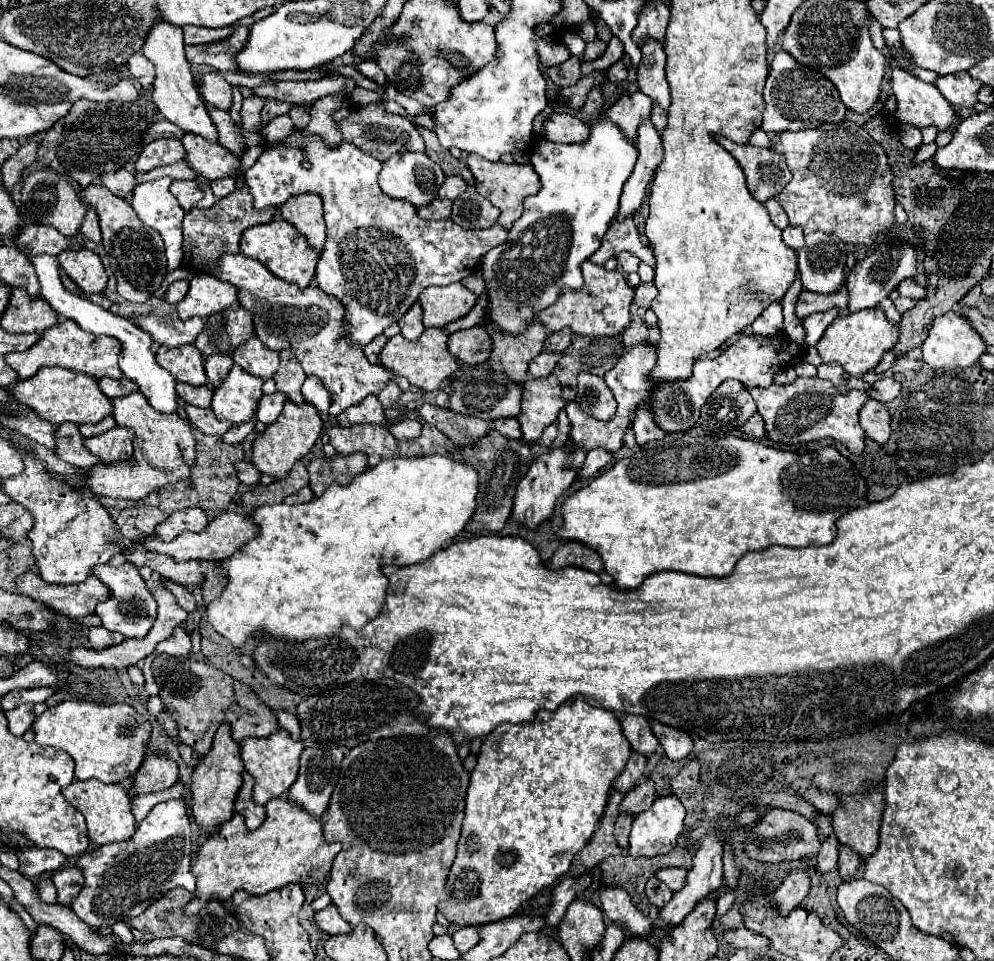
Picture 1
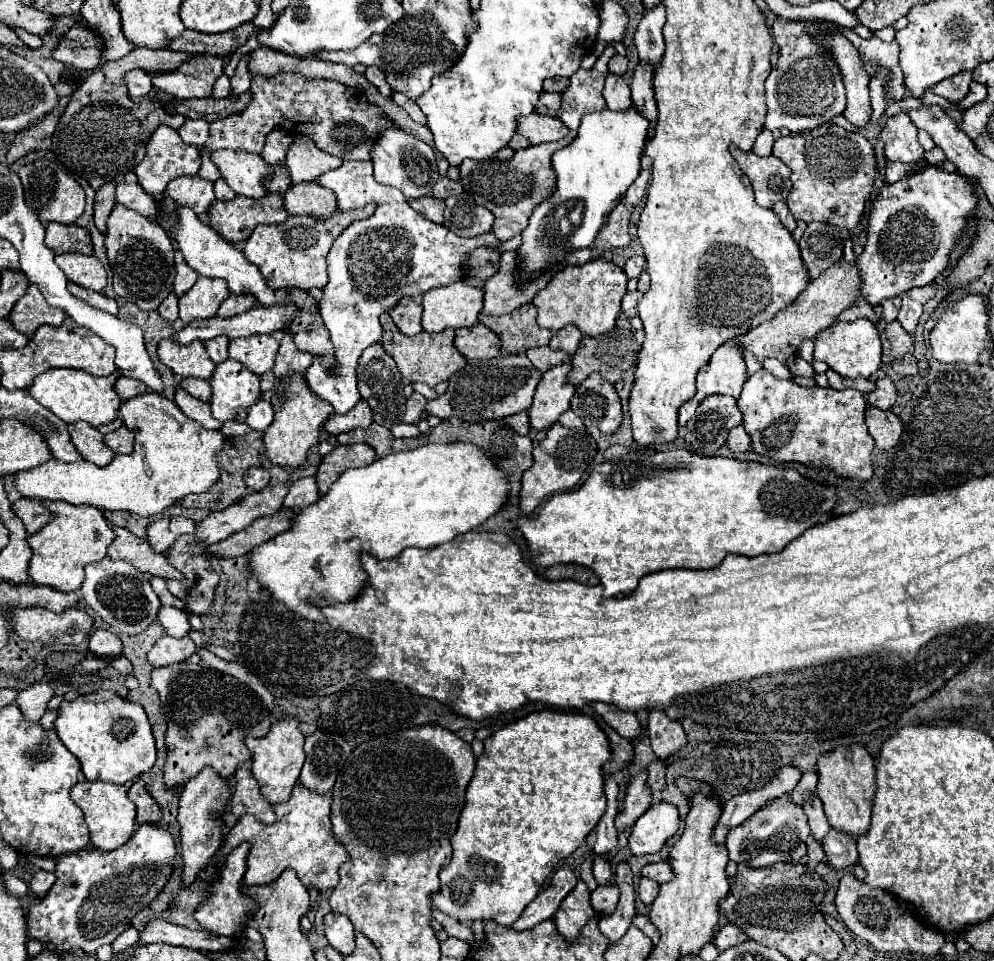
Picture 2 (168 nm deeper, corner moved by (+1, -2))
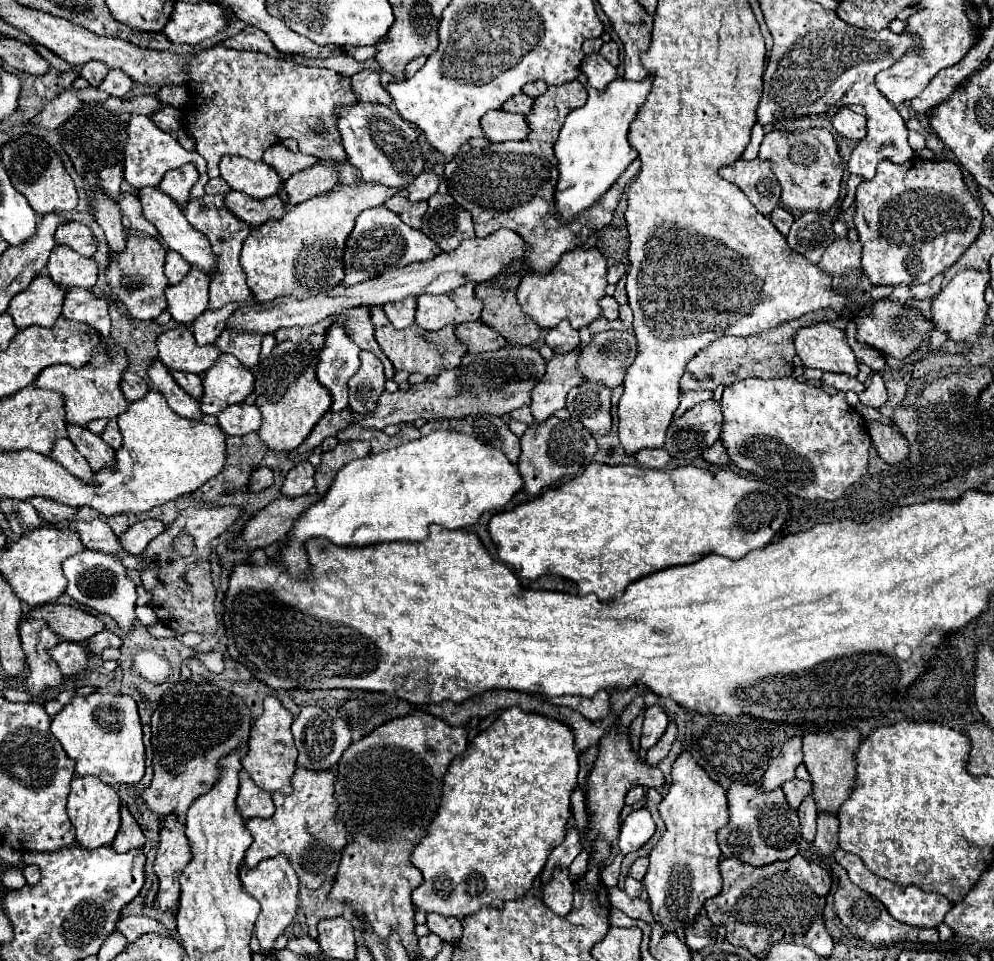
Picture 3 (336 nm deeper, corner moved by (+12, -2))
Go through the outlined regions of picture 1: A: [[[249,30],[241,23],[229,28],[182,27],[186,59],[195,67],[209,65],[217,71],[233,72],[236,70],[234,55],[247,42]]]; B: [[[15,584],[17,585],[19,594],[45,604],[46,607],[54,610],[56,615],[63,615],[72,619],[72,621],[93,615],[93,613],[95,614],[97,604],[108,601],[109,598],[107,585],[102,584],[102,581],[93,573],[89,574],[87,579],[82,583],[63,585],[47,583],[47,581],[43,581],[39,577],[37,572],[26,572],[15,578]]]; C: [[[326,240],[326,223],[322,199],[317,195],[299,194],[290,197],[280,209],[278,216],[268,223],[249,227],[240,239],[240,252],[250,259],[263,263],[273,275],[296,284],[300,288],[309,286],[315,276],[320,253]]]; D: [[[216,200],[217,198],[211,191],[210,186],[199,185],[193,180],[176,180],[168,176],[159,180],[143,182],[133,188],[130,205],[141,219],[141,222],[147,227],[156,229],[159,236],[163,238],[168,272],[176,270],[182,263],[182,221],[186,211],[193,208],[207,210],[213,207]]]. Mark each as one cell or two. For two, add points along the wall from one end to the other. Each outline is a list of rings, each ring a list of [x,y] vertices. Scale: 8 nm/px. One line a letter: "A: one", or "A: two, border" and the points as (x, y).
A: two, border (234, 26), (230, 35), (225, 38), (209, 43), (186, 45)
B: one
C: two, border (278, 216), (292, 224), (306, 242), (319, 254)
D: two, border (176, 180), (169, 186), (169, 190), (185, 212)

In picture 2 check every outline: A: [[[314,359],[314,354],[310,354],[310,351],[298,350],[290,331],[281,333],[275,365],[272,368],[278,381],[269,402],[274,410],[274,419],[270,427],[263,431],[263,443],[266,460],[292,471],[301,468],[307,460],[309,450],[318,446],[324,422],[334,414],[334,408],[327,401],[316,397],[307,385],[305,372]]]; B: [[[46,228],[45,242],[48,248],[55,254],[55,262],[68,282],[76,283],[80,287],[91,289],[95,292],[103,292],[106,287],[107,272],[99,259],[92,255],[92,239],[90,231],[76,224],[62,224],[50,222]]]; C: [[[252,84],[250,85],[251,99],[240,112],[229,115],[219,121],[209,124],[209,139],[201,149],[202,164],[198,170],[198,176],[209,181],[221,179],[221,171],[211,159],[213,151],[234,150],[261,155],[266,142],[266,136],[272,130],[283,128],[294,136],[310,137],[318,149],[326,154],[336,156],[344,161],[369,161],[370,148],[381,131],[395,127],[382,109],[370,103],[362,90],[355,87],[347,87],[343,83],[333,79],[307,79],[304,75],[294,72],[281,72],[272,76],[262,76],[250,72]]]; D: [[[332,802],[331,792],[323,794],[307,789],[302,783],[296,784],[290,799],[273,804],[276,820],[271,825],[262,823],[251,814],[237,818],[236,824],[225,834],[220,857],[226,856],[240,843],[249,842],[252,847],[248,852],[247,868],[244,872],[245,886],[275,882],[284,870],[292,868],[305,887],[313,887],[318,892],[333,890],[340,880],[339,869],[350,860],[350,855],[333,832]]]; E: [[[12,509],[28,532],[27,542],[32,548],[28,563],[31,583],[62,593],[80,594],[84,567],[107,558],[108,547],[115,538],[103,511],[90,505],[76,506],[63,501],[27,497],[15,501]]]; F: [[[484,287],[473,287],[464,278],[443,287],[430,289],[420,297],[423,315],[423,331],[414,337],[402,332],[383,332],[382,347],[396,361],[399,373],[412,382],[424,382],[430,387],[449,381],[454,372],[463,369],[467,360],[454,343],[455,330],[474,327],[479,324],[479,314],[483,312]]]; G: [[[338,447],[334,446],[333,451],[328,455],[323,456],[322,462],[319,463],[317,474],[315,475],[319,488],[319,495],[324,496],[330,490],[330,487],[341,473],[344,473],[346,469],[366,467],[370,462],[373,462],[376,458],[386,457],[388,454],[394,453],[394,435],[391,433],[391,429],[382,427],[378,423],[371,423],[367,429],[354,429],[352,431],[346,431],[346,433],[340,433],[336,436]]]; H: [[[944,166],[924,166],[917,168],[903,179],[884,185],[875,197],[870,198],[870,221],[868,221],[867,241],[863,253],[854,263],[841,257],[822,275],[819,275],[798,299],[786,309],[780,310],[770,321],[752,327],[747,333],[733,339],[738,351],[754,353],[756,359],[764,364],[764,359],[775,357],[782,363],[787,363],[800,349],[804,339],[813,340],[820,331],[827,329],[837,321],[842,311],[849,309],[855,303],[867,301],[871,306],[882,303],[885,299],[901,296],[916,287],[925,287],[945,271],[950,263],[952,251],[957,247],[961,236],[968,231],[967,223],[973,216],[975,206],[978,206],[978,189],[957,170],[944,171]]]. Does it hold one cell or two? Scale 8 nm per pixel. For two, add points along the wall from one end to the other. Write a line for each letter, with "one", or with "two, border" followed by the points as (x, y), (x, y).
A: two, border (304, 372), (294, 370), (277, 379)
B: two, border (55, 254), (73, 251), (91, 255)
C: one
D: one
E: two, border (43, 500), (42, 503), (54, 516), (38, 530), (28, 534)
F: two, border (423, 330), (436, 332), (449, 327), (454, 330)
G: two, border (339, 445), (352, 444), (354, 442), (367, 443), (377, 457)
H: two, border (855, 261), (860, 275), (858, 287), (866, 300)

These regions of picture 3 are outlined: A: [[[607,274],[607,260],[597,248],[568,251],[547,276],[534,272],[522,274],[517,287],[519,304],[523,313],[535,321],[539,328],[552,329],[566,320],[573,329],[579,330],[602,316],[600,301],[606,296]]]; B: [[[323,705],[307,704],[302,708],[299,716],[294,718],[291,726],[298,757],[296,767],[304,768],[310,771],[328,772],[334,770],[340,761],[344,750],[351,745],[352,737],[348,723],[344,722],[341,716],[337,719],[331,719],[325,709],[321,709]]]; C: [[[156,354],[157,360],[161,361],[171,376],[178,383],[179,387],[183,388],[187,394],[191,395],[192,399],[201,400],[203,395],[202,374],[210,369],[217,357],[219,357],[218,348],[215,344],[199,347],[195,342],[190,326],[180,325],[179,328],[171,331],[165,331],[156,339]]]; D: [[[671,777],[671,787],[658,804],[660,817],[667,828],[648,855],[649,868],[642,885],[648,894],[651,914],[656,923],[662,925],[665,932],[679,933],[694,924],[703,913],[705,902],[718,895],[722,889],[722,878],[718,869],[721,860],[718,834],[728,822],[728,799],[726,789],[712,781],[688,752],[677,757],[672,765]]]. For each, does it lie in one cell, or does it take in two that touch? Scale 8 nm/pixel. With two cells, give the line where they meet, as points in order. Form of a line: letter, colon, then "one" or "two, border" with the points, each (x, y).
A: one
B: one
C: two, border (169, 371), (177, 369), (200, 375)
D: one

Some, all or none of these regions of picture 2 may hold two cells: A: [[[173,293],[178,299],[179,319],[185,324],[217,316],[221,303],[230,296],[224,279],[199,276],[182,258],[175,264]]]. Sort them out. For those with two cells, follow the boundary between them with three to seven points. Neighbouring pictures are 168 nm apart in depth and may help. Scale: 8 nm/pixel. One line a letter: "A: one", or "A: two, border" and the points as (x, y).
A: two, border (198, 275), (193, 284), (179, 298)

